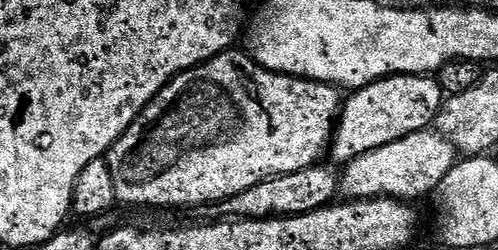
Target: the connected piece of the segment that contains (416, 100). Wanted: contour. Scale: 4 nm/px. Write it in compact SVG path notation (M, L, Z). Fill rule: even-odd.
M393 74L349 93L330 142L331 161L347 164L374 148L394 144L394 140L429 129L435 123L445 97L444 89L435 77L419 74Z

